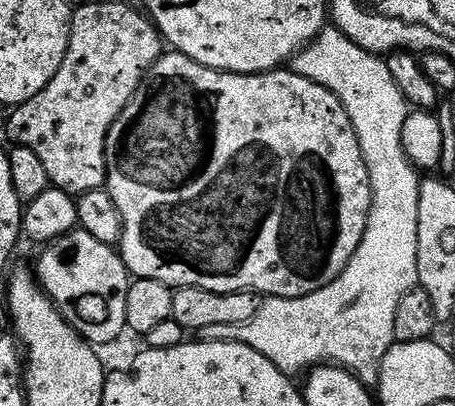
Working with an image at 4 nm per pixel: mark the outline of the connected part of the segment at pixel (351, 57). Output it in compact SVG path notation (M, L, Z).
M336 26L320 28L309 43L293 53L291 67L293 71L303 74L303 78L311 78L319 82L319 86L327 86L327 90L331 90L331 94L343 102L343 110L347 110L347 118L351 118L351 126L355 130L355 138L359 138L359 150L363 154L369 185L373 191L363 238L347 266L343 266L340 274L327 282L327 286L319 286L319 290L311 290L311 294L302 296L264 297L258 303L255 314L247 318L247 322L199 326L192 329L191 336L192 339L203 342L230 340L246 344L251 346L251 350L259 350L263 358L267 358L280 372L286 374L301 374L315 364L328 362L348 368L364 382L373 382L377 379L377 368L381 365L383 354L395 343L395 306L399 303L399 298L403 298L403 294L407 294L407 290L417 284L415 226L421 181L418 169L413 167L401 145L403 118L411 109L405 103L395 78L391 78L391 70L387 70L384 59L378 53L363 50L363 46L351 42L351 38L347 38L347 34L343 34L343 30Z

